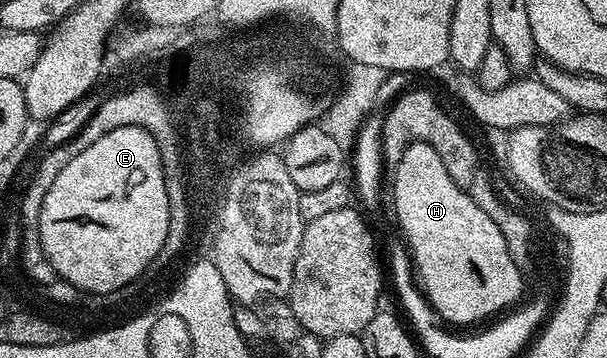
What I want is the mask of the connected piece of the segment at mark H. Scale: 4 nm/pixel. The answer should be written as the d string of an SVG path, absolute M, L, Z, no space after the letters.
M412 144L399 158L399 166L392 169L391 176L393 208L413 251L411 260L420 287L434 313L442 321L488 321L492 312L502 311L501 304L516 305L519 273L510 261L507 242L501 240L499 226L491 222L478 201L473 201L470 193L461 192L445 175L443 158L431 146Z

